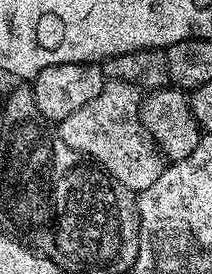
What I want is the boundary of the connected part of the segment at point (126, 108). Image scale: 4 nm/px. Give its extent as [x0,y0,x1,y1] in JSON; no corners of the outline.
[55,80,166,195]

